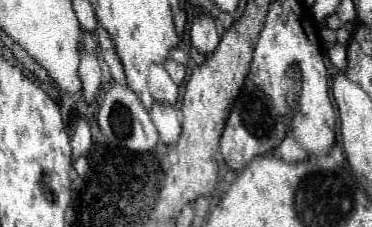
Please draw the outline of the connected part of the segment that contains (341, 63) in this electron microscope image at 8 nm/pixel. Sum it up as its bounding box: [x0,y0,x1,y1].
[329,42,347,72]

